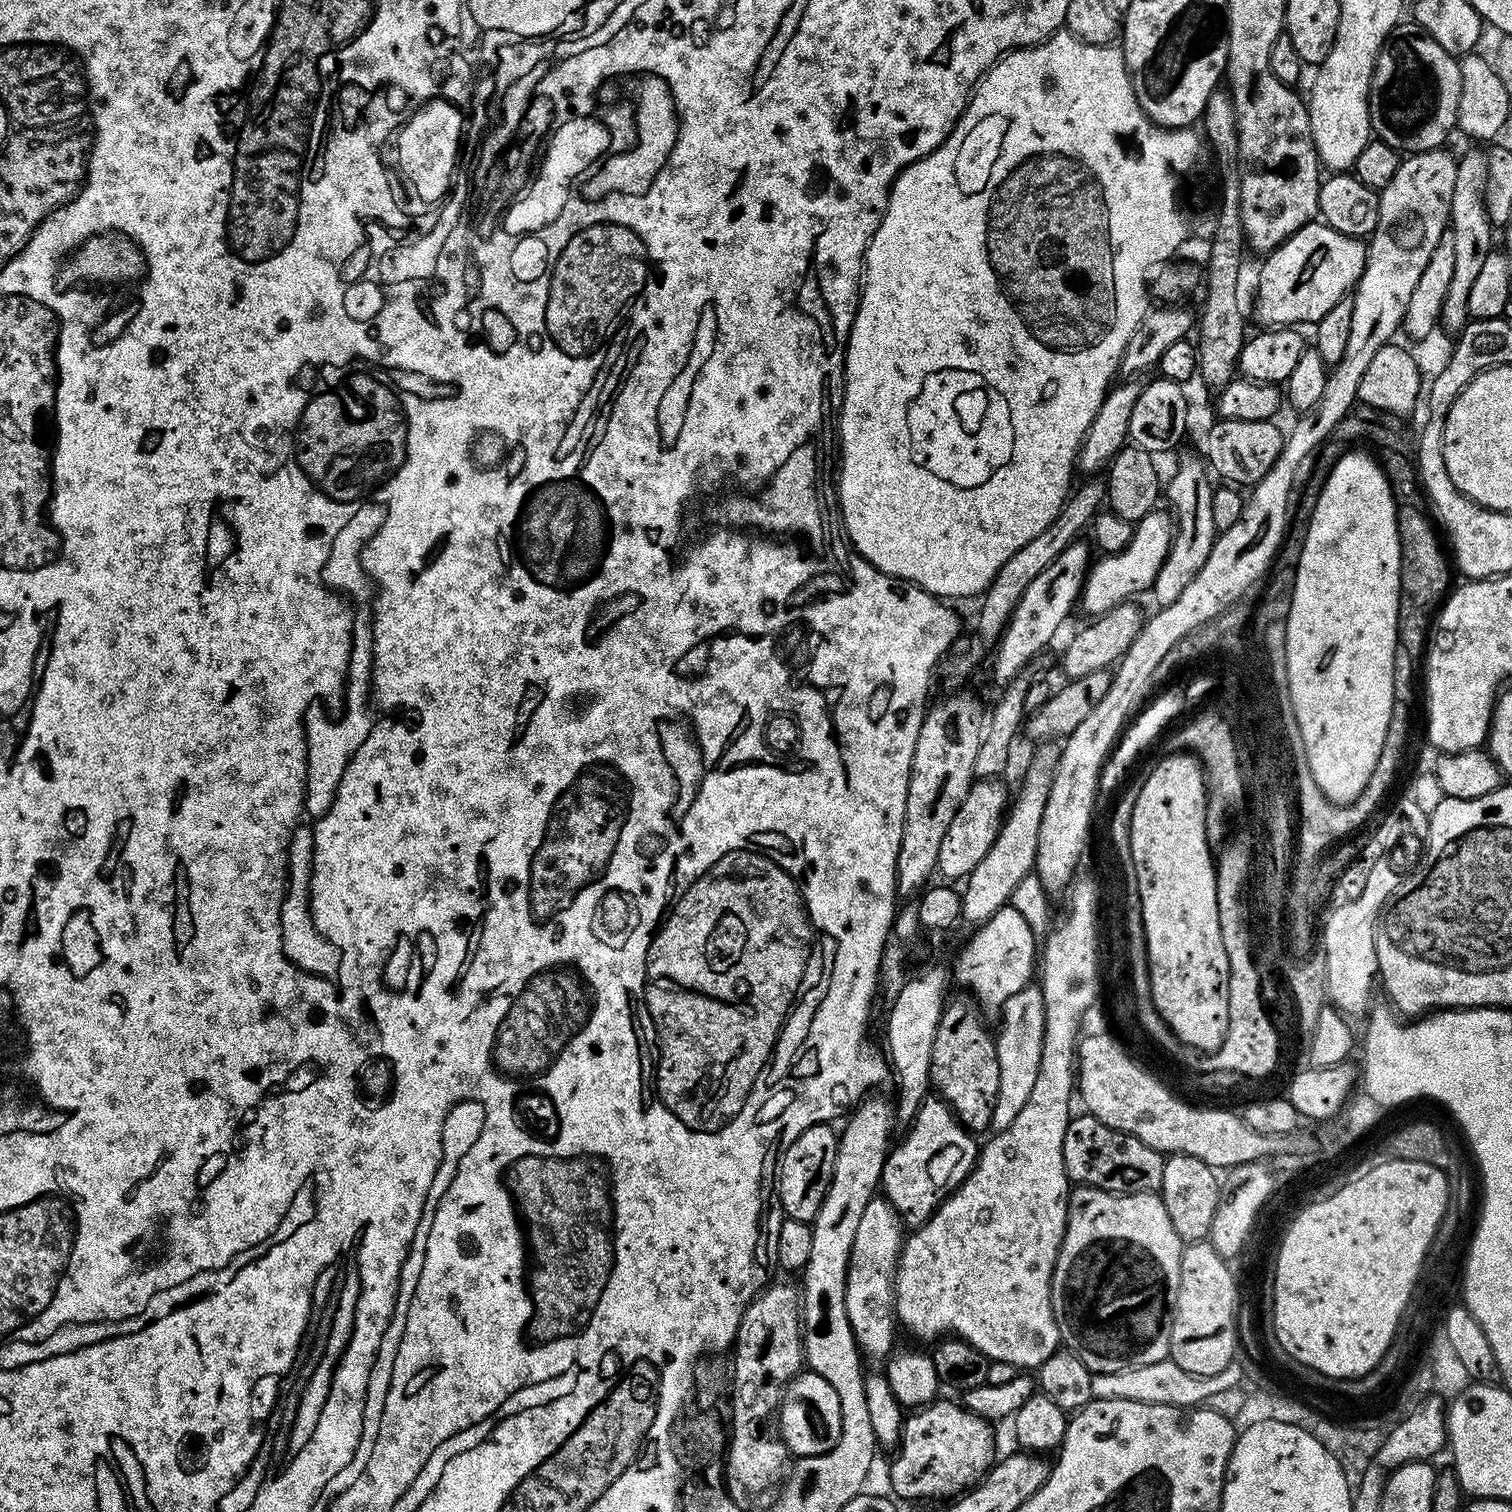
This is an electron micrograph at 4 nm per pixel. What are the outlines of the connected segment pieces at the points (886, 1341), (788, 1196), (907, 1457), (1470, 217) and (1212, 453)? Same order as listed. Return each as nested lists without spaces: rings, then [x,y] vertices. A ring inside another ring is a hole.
[[[873,1198],[862,1214],[858,1231],[854,1233],[854,1250],[850,1250],[846,1274],[846,1318],[850,1318],[854,1338],[865,1357],[873,1356],[874,1359],[883,1361],[897,1343],[894,1277],[905,1239],[906,1228],[900,1215],[887,1200]]]
[[[831,1123],[810,1126],[802,1130],[802,1134],[798,1134],[798,1138],[794,1138],[794,1142],[790,1142],[790,1146],[786,1146],[780,1153],[776,1194],[780,1198],[780,1208],[789,1220],[810,1222],[818,1214],[818,1210],[822,1210],[822,1202],[834,1178],[834,1166],[840,1145],[837,1129],[832,1127]]]
[[[937,1398],[913,1411],[905,1419],[904,1429],[900,1432],[900,1442],[888,1465],[892,1491],[901,1501],[936,1500],[939,1496],[955,1497],[965,1490],[980,1483],[985,1472],[997,1459],[996,1436],[992,1433],[993,1425],[974,1414],[963,1403]]]
[[[1472,147],[1476,148],[1470,149],[1464,157],[1460,156],[1456,161],[1457,178],[1454,181],[1450,215],[1450,231],[1454,234],[1454,274],[1450,277],[1450,288],[1446,290],[1439,323],[1452,334],[1459,333],[1460,329],[1469,323],[1467,302],[1470,290],[1473,289],[1474,280],[1485,265],[1487,255],[1494,250],[1492,244],[1494,225],[1488,217],[1488,207],[1484,201],[1488,157],[1483,147]]]
[[[1217,419],[1207,435],[1207,443],[1202,449],[1202,456],[1207,467],[1211,471],[1213,468],[1224,479],[1221,481],[1232,486],[1241,486],[1240,484],[1253,486],[1274,466],[1283,448],[1284,440],[1285,433],[1272,420]]]

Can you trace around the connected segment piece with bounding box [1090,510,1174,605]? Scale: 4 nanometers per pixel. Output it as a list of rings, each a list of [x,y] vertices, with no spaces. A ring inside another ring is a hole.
[[[1153,510],[1135,525],[1135,532],[1129,544],[1120,552],[1111,553],[1107,557],[1108,564],[1095,565],[1090,584],[1100,592],[1108,592],[1111,603],[1123,604],[1132,598],[1135,592],[1147,593],[1156,581],[1158,570],[1162,566],[1168,547],[1174,535],[1174,520],[1161,510]],[[1096,572],[1096,577],[1095,576]]]

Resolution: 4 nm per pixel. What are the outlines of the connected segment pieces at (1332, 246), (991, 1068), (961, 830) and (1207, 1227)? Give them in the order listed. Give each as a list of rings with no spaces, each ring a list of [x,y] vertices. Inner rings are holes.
[[[1313,222],[1302,226],[1286,242],[1263,257],[1260,281],[1256,284],[1256,316],[1264,326],[1314,326],[1339,300],[1349,295],[1362,278],[1368,250],[1363,239],[1338,234],[1326,223]]]
[[[975,999],[956,1000],[944,1008],[938,1022],[937,1034],[934,1035],[933,1054],[930,1055],[929,1078],[935,1095],[943,1100],[957,1120],[973,1134],[987,1133],[992,1124],[992,1115],[998,1112],[996,1099],[998,1098],[998,1082],[1000,1070],[998,1068],[998,1050],[993,1033],[988,1033],[984,1025],[985,1013]]]
[[[993,778],[977,779],[973,783],[972,789],[966,794],[966,802],[962,802],[958,814],[954,814],[954,822],[950,822],[950,830],[946,830],[946,838],[942,838],[939,875],[949,876],[944,877],[949,881],[956,880],[959,876],[967,878],[986,857],[1000,832],[1010,804],[1010,790],[1008,794],[1008,788],[1003,782],[1003,779]]]
[[[1184,1152],[1169,1155],[1164,1161],[1158,1194],[1166,1206],[1166,1214],[1170,1214],[1170,1222],[1174,1222],[1174,1230],[1178,1230],[1178,1238],[1185,1244],[1209,1239],[1222,1185],[1221,1177],[1216,1176],[1219,1176],[1217,1169]]]

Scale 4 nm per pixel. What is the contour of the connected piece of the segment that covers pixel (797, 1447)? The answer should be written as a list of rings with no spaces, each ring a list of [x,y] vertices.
[[[815,1374],[804,1375],[796,1375],[792,1383],[787,1385],[782,1407],[778,1412],[781,1432],[779,1432],[779,1435],[782,1437],[789,1453],[796,1458],[801,1456],[821,1456],[830,1450],[834,1450],[834,1446],[838,1446],[842,1434],[842,1406],[838,1403],[838,1393],[835,1392],[834,1386],[830,1386],[830,1382],[826,1382],[826,1378],[821,1376]]]

